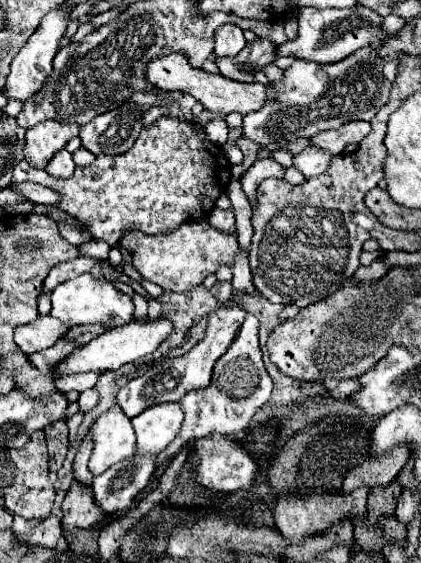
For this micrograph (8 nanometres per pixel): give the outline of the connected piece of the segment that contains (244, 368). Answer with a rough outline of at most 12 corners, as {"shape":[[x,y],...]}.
{"shape":[[247,313],[211,385],[179,401],[185,415],[157,467],[183,445],[235,435],[273,391],[259,321]]}

